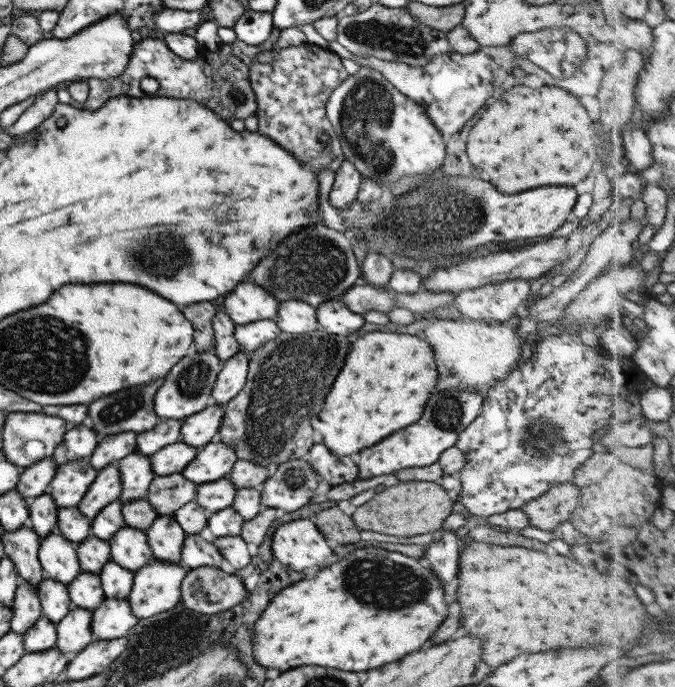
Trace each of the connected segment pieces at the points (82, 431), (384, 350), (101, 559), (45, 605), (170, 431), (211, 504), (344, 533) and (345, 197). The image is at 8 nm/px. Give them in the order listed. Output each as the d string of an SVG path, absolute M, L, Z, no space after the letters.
M83 422L68 427L61 442L57 444L50 457L53 458L56 466L61 466L65 462L75 462L75 460L81 460L81 458L88 458L98 441L99 438L90 425Z
M371 331L351 342L343 366L325 396L323 408L311 418L311 428L321 434L321 444L337 458L373 446L395 430L413 424L436 385L437 369L432 348L416 336Z
M91 534L75 544L78 565L82 572L98 573L101 566L110 560L110 546L107 540Z
M44 579L36 587L41 616L57 625L72 608L65 584Z
M161 418L151 430L136 433L135 450L139 454L150 456L157 449L178 440L181 420Z
M226 476L197 485L194 500L207 514L210 514L231 506L235 493L235 486Z
M336 506L315 512L314 525L325 540L335 540L344 545L360 540L360 529L355 526L350 516L345 515Z
M344 160L334 173L334 182L328 194L329 204L337 210L347 208L347 204L356 200L360 180L359 172L355 171L348 160Z

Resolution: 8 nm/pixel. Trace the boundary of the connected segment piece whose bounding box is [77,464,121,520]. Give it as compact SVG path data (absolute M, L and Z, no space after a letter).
M115 464L107 465L97 471L93 482L79 500L77 509L90 520L97 516L101 508L119 498L121 495L120 474Z

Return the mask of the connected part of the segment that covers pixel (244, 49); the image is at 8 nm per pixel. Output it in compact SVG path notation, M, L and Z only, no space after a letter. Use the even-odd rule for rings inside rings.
M153 32L142 33L142 38L133 43L129 61L123 69L123 73L107 81L99 79L84 80L88 86L87 99L83 102L84 109L95 111L111 98L127 96L141 99L149 96L191 100L213 112L222 122L230 124L233 120L243 121L254 116L256 112L255 96L251 90L248 79L248 68L255 59L255 55L261 53L265 46L249 46L235 39L231 43L221 43L215 52L199 49L193 60L185 60L173 54L165 45L161 37ZM141 78L153 78L157 80L157 92L145 93L139 87Z

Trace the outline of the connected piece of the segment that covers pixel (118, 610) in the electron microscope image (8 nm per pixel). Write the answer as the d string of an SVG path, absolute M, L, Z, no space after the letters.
M104 598L98 608L91 613L91 634L94 640L111 640L113 638L124 637L129 628L135 626L138 618L131 614L129 602L126 598L117 600L115 598Z

